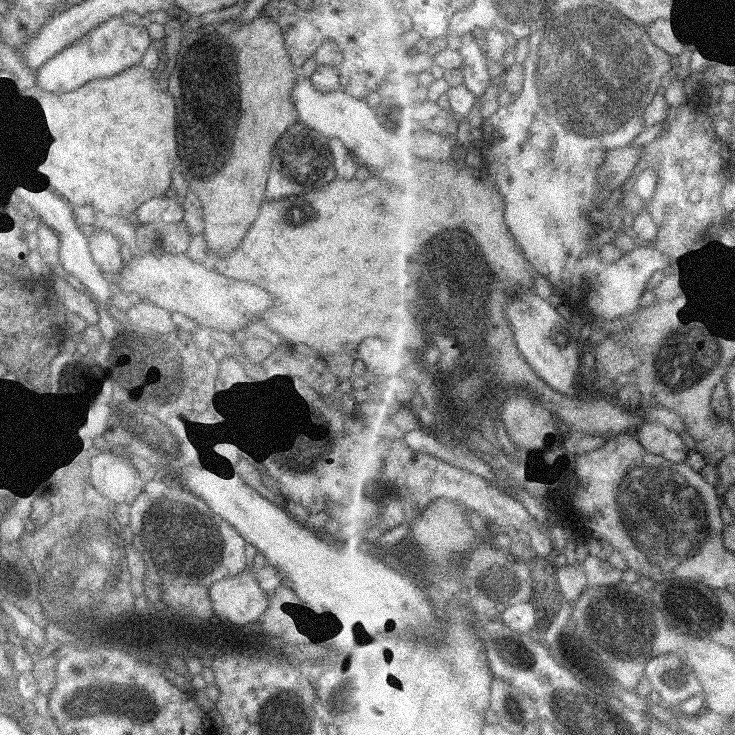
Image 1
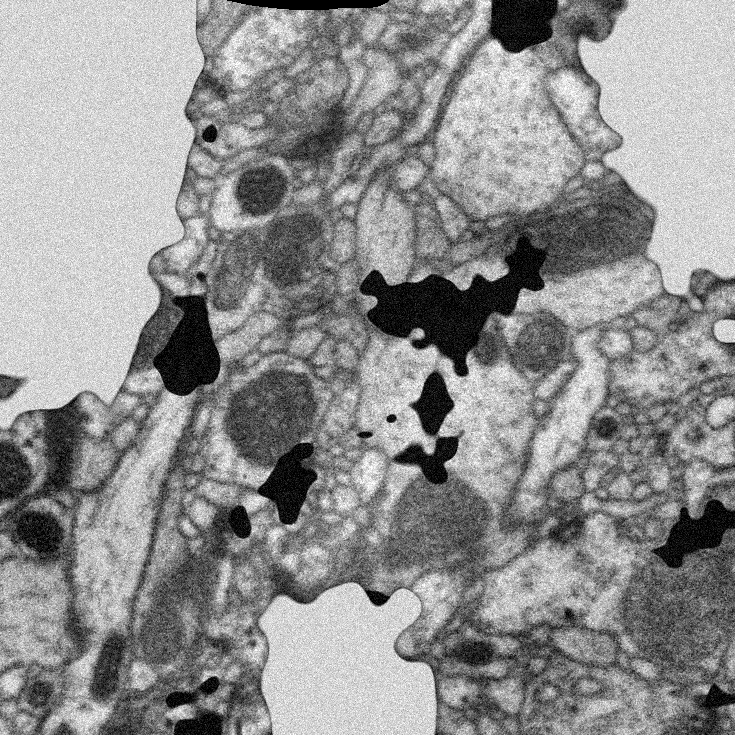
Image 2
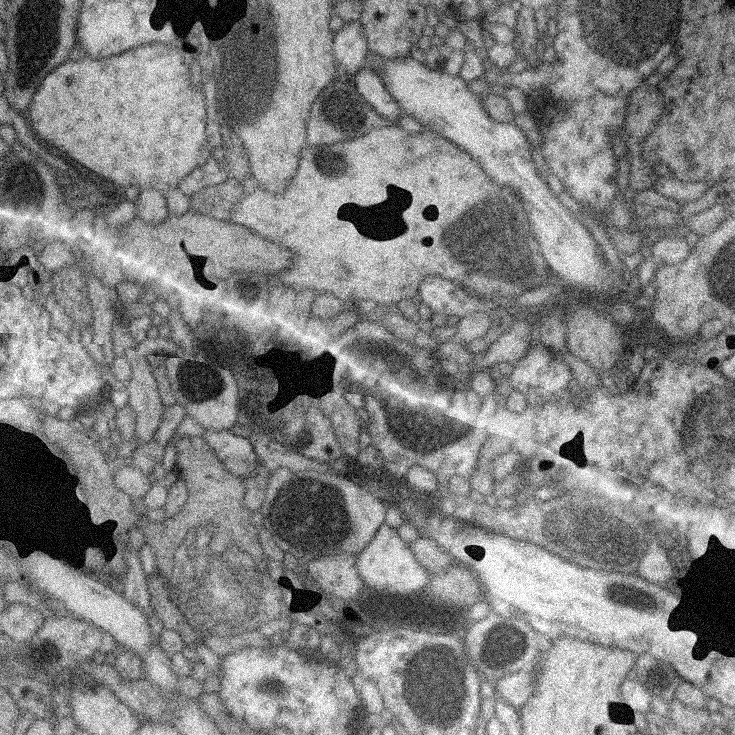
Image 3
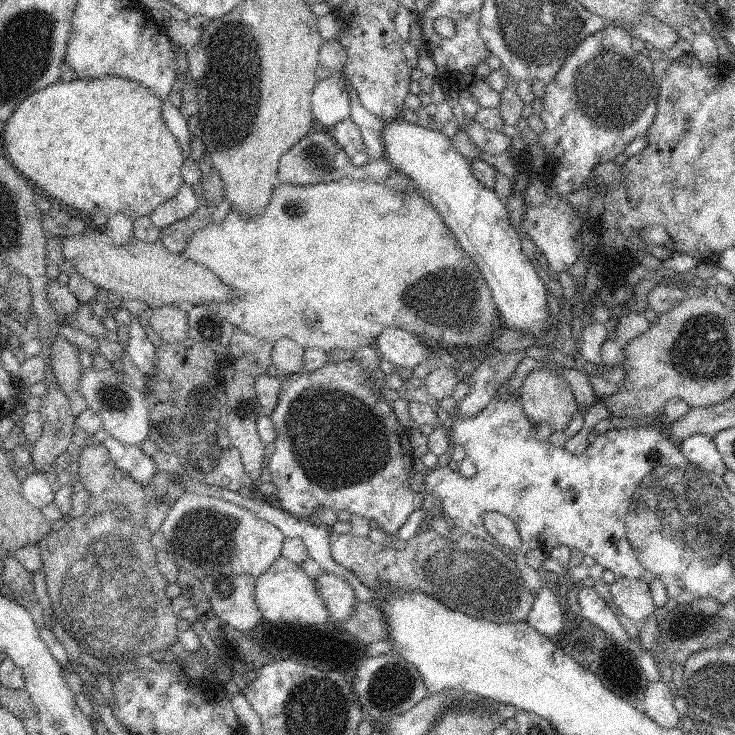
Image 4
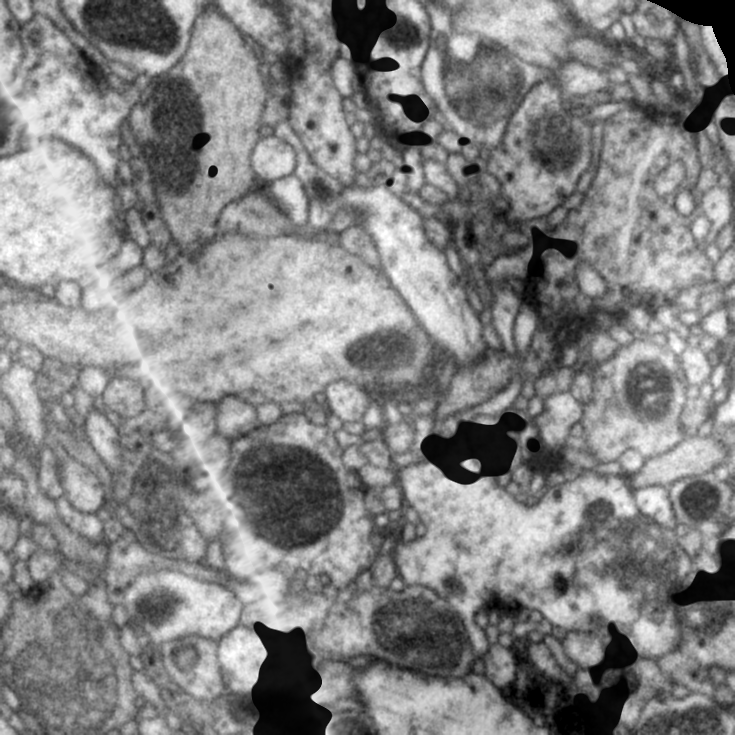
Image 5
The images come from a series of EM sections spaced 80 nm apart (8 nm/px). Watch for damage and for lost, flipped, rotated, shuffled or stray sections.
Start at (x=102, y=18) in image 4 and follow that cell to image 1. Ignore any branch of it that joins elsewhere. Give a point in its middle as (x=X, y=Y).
(x=114, y=46)

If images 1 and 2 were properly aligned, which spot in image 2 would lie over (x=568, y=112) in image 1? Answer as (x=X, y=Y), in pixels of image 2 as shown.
(x=635, y=591)

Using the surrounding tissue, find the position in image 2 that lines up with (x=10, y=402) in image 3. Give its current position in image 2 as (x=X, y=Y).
(x=209, y=12)

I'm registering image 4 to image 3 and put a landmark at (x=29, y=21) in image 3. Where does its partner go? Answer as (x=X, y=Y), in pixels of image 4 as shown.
(x=14, y=42)

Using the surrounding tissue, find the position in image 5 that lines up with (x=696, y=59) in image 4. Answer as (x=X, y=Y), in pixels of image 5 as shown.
(x=637, y=111)

